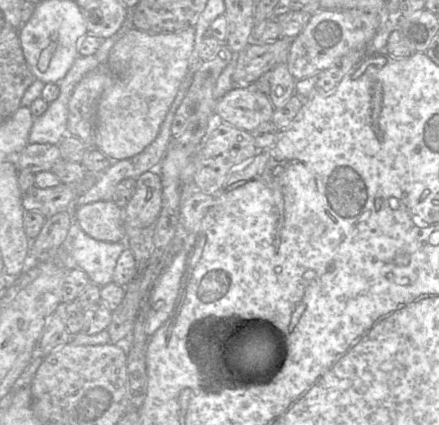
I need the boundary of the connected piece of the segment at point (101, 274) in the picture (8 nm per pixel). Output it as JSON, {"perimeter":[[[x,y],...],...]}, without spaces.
{"perimeter":[[[74,216],[61,248],[72,258],[74,265],[83,269],[91,282],[104,286],[114,282],[119,256],[129,248],[129,238],[118,242],[97,240],[86,234]]]}

